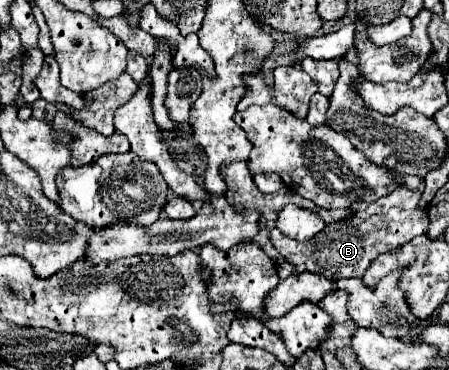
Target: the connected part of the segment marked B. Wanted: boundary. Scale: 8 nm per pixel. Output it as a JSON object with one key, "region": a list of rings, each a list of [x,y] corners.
{"region":[[[400,176],[404,182],[400,188],[396,188],[386,198],[380,198],[378,202],[370,206],[362,206],[358,214],[352,214],[352,218],[346,218],[344,222],[328,224],[318,236],[314,236],[308,242],[290,240],[288,236],[282,236],[278,228],[270,232],[274,248],[294,266],[294,274],[312,272],[320,274],[328,280],[340,280],[340,278],[362,278],[368,266],[384,252],[392,252],[408,244],[412,238],[426,234],[428,230],[428,216],[420,208],[420,192],[424,190],[424,182],[418,176]]]}

